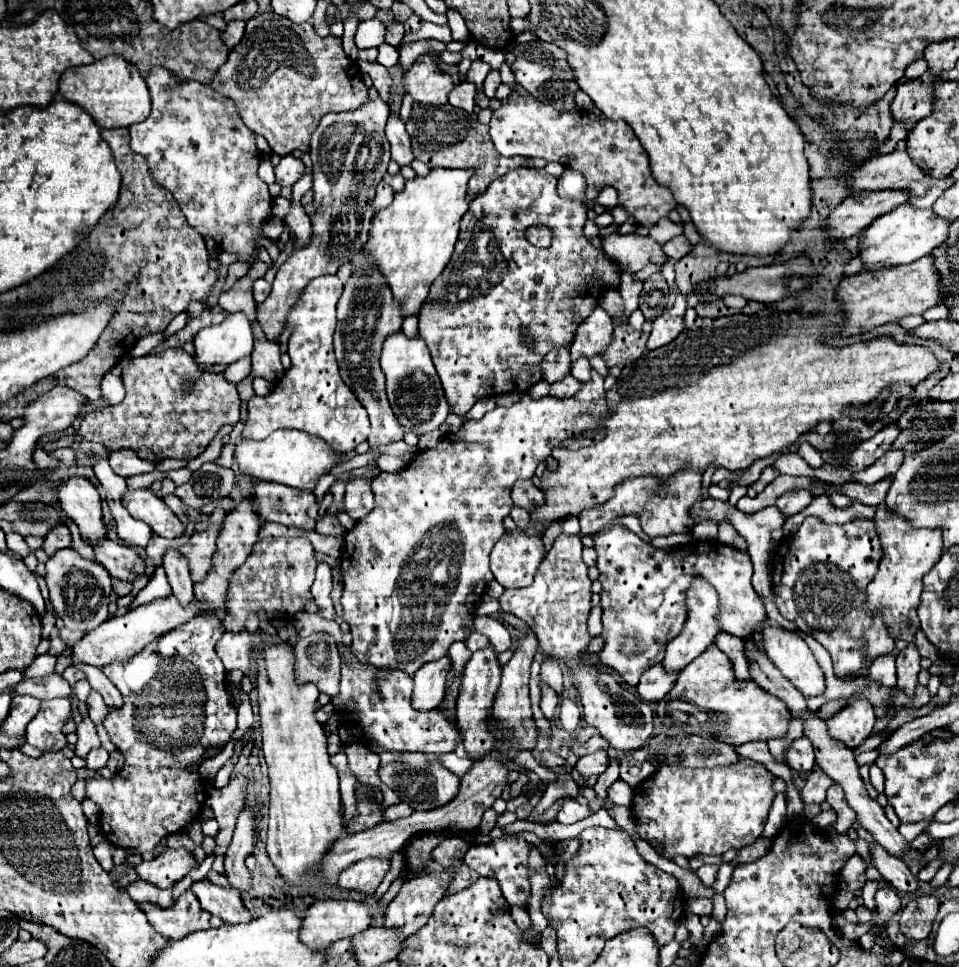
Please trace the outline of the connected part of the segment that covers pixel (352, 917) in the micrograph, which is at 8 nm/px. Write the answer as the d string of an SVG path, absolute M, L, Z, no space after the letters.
M322 900L314 902L304 920L300 938L306 946L326 950L332 942L352 938L370 926L368 906L356 900Z

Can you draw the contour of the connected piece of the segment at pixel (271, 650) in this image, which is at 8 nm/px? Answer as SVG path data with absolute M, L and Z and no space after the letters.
M268 640L262 648L256 648L258 662L258 714L264 742L264 756L270 774L270 822L268 822L268 842L266 850L274 866L280 870L282 878L290 884L306 884L308 868L316 868L330 846L342 836L344 824L340 816L340 790L338 790L338 772L330 764L326 752L326 732L324 726L316 720L316 700L320 696L314 684L298 684L294 674L294 650L288 642Z

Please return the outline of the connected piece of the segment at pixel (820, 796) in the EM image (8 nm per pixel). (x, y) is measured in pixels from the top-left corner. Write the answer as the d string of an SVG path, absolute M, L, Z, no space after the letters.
M814 770L808 780L806 780L806 786L800 790L800 796L802 796L802 802L804 804L822 804L826 800L826 790L834 784L834 780L824 774L822 770Z

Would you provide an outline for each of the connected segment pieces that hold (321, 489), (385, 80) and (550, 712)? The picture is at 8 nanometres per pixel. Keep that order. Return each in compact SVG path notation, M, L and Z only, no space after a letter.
M326 474L320 476L318 482L316 483L316 488L314 489L314 495L317 498L317 503L319 504L330 487L337 481L337 477Z
M358 62L358 68L362 70L362 72L368 72L368 76L372 78L372 82L374 82L374 88L378 90L378 96L386 102L386 104L390 104L390 90L392 90L392 78L390 78L390 74L388 74L388 70L384 68L384 66L380 66L378 62L374 62L374 64L370 64L370 62Z
M540 680L540 688L542 688L540 708L542 708L544 716L546 716L548 720L552 720L552 718L554 718L554 710L556 710L556 706L558 706L558 702L560 702L560 696L554 694L554 690L550 690L550 686L546 686L542 680Z

